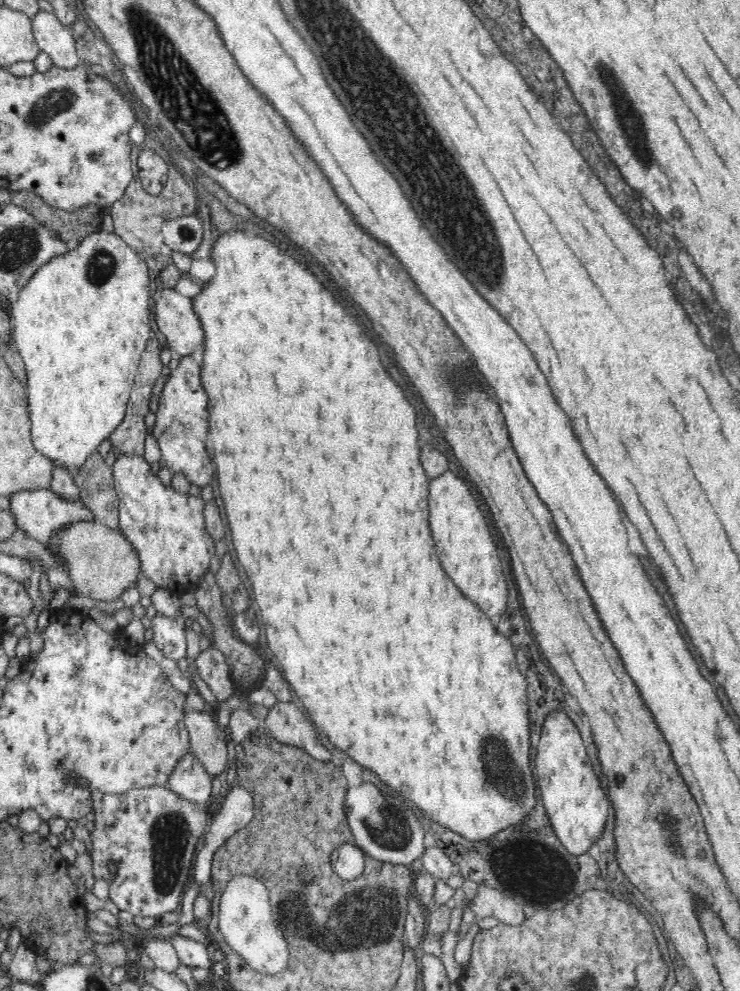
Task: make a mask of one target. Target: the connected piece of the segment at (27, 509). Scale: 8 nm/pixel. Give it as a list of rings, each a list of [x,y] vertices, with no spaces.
[[[50,489],[20,490],[12,492],[7,496],[7,510],[12,514],[12,520],[18,524],[20,530],[26,530],[27,538],[38,542],[44,541],[54,528],[62,525],[74,524],[74,522],[96,521],[94,513],[80,501],[80,496],[75,501],[68,501],[58,495],[54,495]]]

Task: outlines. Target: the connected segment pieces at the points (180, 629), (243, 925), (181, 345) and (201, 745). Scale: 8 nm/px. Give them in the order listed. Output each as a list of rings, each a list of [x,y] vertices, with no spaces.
[[[157,613],[151,620],[152,641],[166,658],[180,660],[186,657],[186,624]]]
[[[234,875],[220,896],[220,933],[226,946],[235,950],[254,970],[266,975],[280,972],[288,964],[288,942],[272,917],[268,889],[257,877]]]
[[[165,289],[157,294],[156,323],[170,350],[181,357],[192,355],[196,346],[203,346],[204,330],[192,299],[175,289]]]
[[[209,707],[201,711],[187,708],[183,712],[183,718],[188,729],[191,752],[200,760],[210,779],[227,772],[229,766],[226,742],[216,725],[215,711]]]

